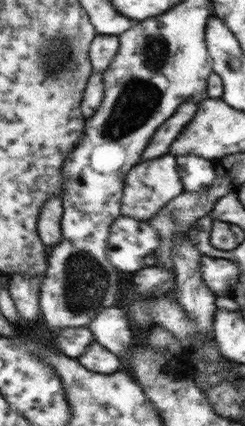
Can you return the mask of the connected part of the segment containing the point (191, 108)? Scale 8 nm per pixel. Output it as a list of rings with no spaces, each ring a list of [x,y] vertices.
[[[194,99],[186,101],[184,105],[180,105],[174,115],[156,129],[156,133],[150,139],[150,143],[146,145],[146,150],[140,155],[140,161],[154,159],[168,153],[170,144],[174,142],[183,127],[193,119],[197,110],[198,104]]]

